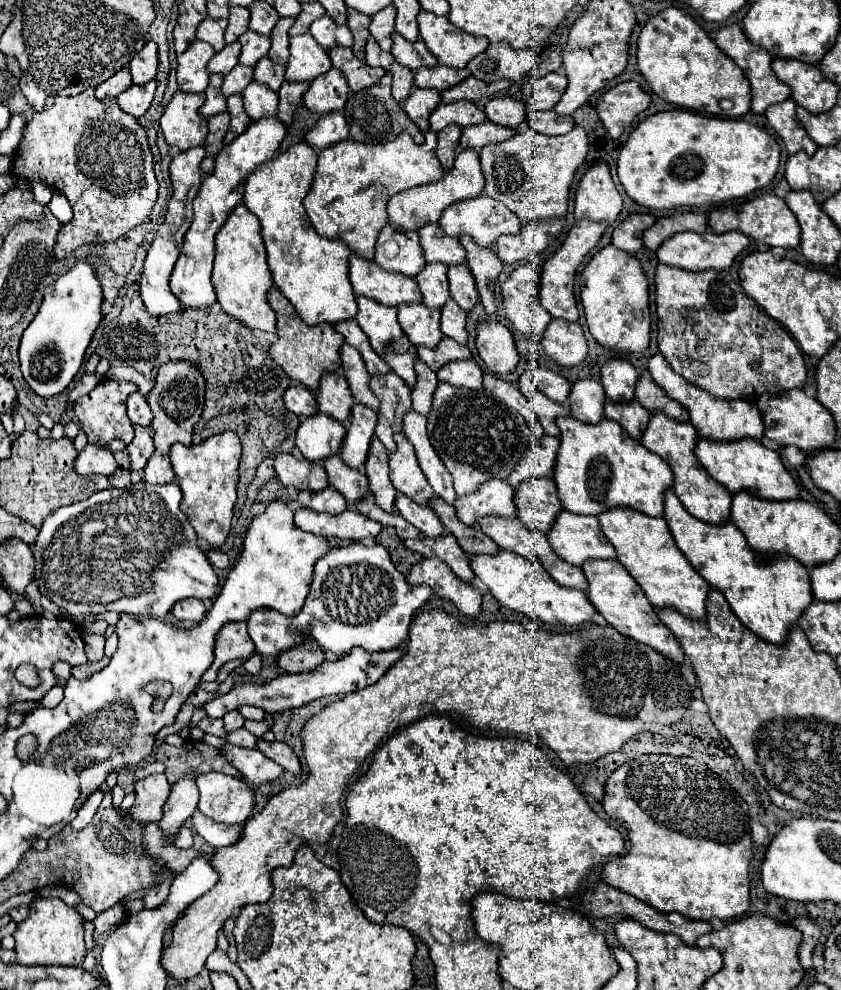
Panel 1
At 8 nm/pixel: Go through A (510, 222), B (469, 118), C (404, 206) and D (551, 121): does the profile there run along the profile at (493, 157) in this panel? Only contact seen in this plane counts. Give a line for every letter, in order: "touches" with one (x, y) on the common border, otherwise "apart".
A: touches (504, 205)
B: apart
C: touches (482, 172)
D: touches (551, 135)

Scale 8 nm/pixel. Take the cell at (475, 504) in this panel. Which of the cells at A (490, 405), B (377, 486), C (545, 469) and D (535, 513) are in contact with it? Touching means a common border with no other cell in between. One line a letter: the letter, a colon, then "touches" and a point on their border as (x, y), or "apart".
A: touches (480, 484)
B: apart
C: touches (509, 484)
D: touches (513, 503)

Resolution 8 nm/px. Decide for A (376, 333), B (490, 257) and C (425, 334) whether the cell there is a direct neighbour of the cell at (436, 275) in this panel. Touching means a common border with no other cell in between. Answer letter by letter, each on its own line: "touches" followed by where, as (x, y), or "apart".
A: apart
B: apart
C: touches (430, 307)

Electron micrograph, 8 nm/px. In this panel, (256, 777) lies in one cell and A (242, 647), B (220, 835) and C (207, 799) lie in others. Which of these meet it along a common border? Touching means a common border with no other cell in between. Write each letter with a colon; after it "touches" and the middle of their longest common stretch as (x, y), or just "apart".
A: apart
B: apart
C: touches (249, 783)

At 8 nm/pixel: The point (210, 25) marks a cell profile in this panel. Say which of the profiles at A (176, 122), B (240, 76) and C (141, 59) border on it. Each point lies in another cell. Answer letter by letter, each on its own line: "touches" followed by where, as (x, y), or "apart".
A: apart
B: apart
C: apart

